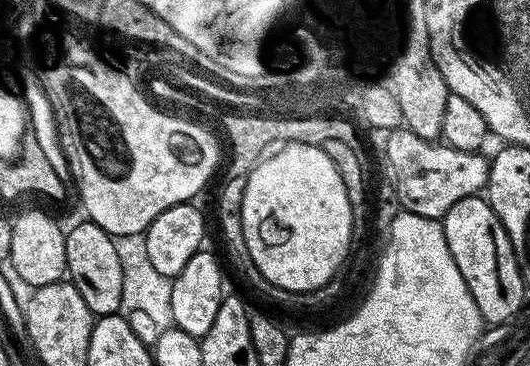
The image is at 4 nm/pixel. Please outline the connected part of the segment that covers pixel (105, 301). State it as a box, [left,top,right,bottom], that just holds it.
[66,222,122,317]

